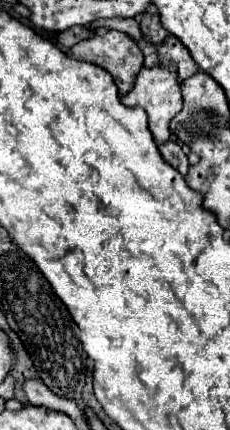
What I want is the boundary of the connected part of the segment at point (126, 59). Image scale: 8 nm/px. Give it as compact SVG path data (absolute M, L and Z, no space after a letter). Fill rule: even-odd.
M118 30L96 32L94 36L78 42L72 48L72 56L110 72L120 96L128 92L130 84L134 84L136 72L142 68L142 50L136 40Z

